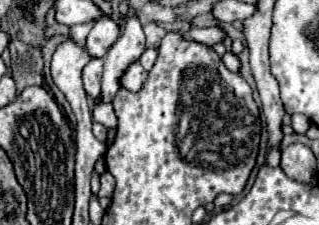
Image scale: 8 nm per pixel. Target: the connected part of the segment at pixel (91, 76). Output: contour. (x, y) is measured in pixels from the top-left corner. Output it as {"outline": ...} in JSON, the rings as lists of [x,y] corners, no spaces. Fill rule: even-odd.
{"outline":[[[91,58],[87,62],[87,66],[83,68],[83,86],[91,98],[101,94],[101,72],[103,72],[103,60],[101,58]]]}

